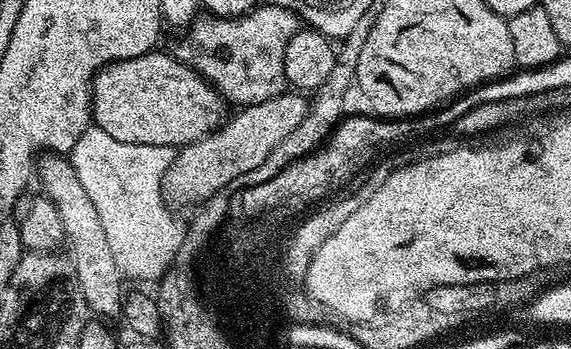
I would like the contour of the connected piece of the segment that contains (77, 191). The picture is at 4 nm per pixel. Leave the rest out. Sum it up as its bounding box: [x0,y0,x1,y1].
[38,152,124,318]

